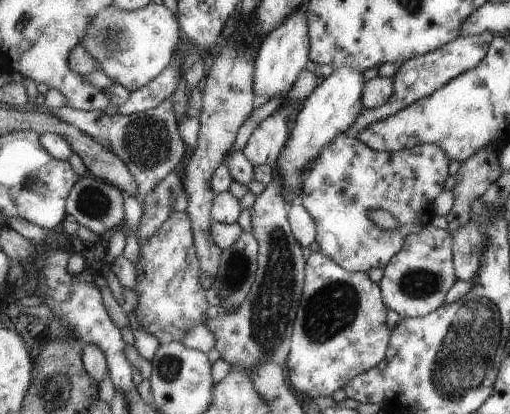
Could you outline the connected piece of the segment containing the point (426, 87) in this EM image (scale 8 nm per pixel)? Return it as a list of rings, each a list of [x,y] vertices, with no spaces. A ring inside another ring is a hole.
[[[484,31],[477,35],[458,36],[454,41],[447,42],[446,45],[441,46],[439,49],[424,54],[424,58],[414,58],[412,62],[404,62],[404,66],[400,66],[391,76],[393,89],[388,100],[378,108],[364,109],[343,135],[354,136],[355,138],[355,134],[362,131],[371,122],[398,113],[400,109],[410,105],[411,102],[420,100],[422,97],[430,97],[435,90],[446,85],[448,81],[478,65],[486,56],[492,40],[494,40],[494,34],[490,31]]]

